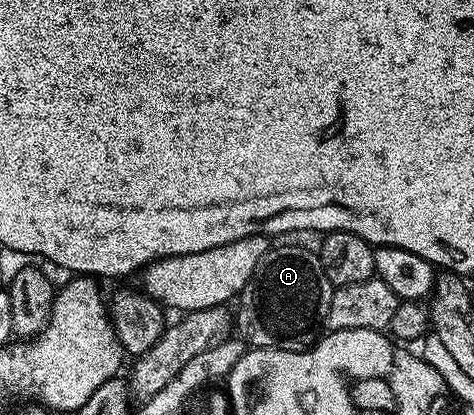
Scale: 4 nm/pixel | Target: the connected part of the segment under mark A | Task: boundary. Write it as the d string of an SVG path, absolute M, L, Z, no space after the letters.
M297 246L271 248L239 295L237 310L235 306L236 333L249 348L307 350L322 337L334 289L314 255L312 258Z

